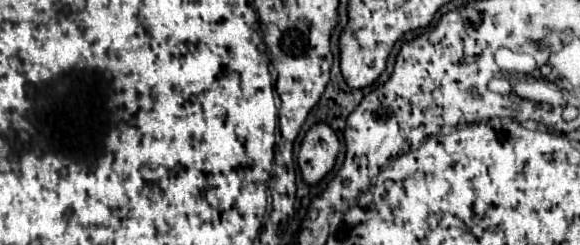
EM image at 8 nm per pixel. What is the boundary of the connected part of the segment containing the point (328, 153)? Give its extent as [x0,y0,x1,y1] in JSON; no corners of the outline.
[299,123,339,183]

